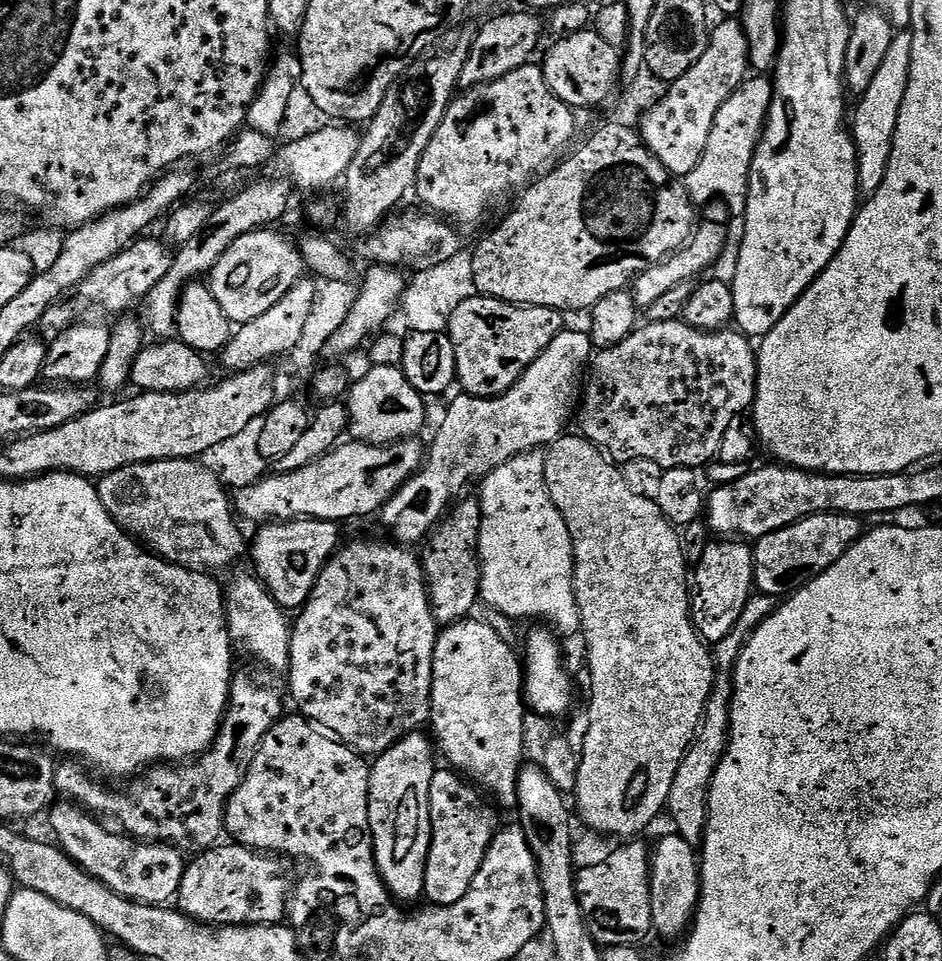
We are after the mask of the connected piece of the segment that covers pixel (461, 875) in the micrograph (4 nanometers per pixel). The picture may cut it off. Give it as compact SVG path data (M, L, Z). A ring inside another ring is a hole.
M437 770L428 795L432 841L426 858L423 899L437 908L454 906L454 902L466 898L470 882L482 870L486 850L490 850L490 842L498 831L496 812L483 800L485 797L465 777L447 771Z

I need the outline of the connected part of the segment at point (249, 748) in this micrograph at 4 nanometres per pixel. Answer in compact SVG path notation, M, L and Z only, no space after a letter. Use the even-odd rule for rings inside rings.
M237 671L232 677L232 688L228 692L228 708L224 712L224 721L216 732L214 742L206 752L191 762L161 763L149 767L135 778L127 781L128 789L119 796L116 792L103 792L96 788L92 792L92 776L83 763L72 758L64 758L56 765L54 782L57 793L63 799L70 800L93 816L99 818L109 829L119 829L137 840L171 844L181 853L199 854L209 851L221 843L220 836L225 835L224 816L228 813L228 799L238 790L244 775L250 770L250 762L254 762L254 754L260 749L262 738L270 734L272 727L285 715L286 708L280 696L268 684L260 684L260 680L252 672Z

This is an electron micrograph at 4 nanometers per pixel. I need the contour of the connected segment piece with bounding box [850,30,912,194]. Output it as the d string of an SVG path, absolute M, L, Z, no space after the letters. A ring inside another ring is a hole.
M897 31L890 42L890 50L882 61L878 74L870 81L870 87L864 91L860 104L856 108L856 117L851 117L850 131L852 141L856 143L856 161L858 162L858 182L860 191L871 194L882 186L882 178L886 178L886 166L890 162L890 150L894 130L898 126L898 114L902 110L902 98L906 98L906 86L910 78L912 65L912 37L907 31Z

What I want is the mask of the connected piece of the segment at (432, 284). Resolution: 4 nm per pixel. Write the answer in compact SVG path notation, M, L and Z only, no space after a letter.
M462 250L454 254L454 258L417 272L407 281L404 296L396 310L396 328L436 328L443 332L447 329L454 310L458 310L462 302L475 295L477 290L474 286L472 254L471 251Z

